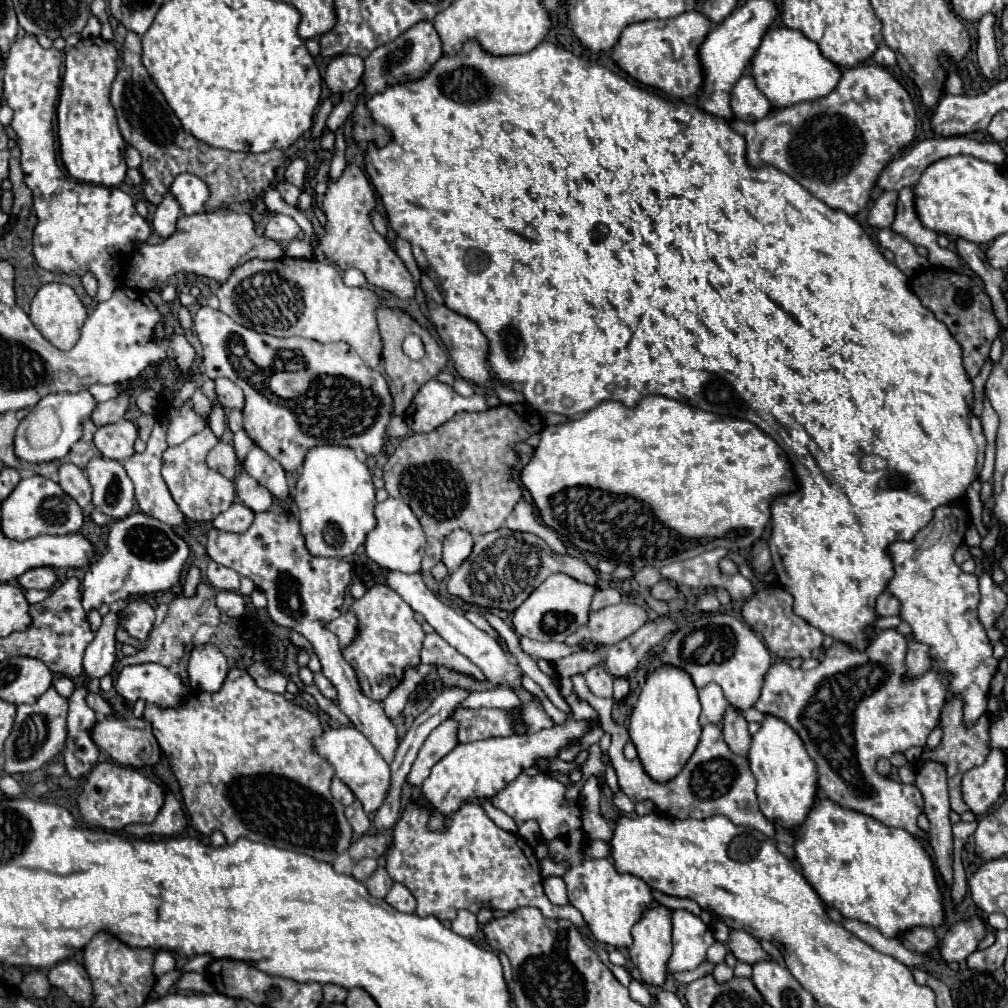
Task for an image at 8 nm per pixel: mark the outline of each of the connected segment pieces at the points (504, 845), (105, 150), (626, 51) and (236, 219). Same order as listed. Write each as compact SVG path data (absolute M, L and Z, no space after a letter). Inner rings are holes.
M410 800L396 822L392 844L386 850L386 870L394 882L404 884L414 894L418 916L436 916L442 922L452 922L460 908L478 914L480 908L512 912L522 906L536 906L546 918L566 918L574 926L586 926L574 906L556 906L546 898L534 848L530 844L526 848L522 836L498 828L480 804L462 804L462 808L446 816L444 830L428 828L430 814L430 808Z
M82 38L76 46L68 48L60 100L56 106L60 158L68 174L76 180L110 188L120 186L128 170L122 156L126 142L118 130L116 114L110 104L110 86L118 72L116 60L116 48L104 38Z
M684 12L668 20L644 20L630 24L612 50L614 62L634 80L664 90L674 98L694 96L704 82L698 48L710 32L712 22L700 12Z
M218 208L214 212L198 212L192 216L180 216L176 224L176 232L162 240L160 244L142 244L134 252L130 266L126 270L124 284L140 291L160 288L168 276L176 272L194 272L216 282L226 282L234 268L242 266L250 258L260 260L276 260L282 258L284 250L278 242L256 236L254 222L248 214L236 214L228 208Z

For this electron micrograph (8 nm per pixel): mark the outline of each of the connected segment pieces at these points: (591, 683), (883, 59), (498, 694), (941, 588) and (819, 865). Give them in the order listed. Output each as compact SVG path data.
M592 666L582 676L584 676L584 680L586 680L586 684L588 684L588 688L590 688L590 692L594 696L612 698L612 682L614 682L614 678L612 678L612 674L606 668Z
M882 44L882 46L874 52L872 60L874 60L876 64L880 64L880 66L894 66L894 64L896 64L896 54L894 54L886 44Z
M492 688L486 692L472 692L464 702L460 702L456 708L500 708L500 710L512 710L518 706L518 696L506 688Z
M960 498L952 504L938 506L934 518L910 542L892 542L888 556L892 558L896 576L890 580L888 590L902 602L900 616L912 626L916 640L930 646L932 668L946 670L954 676L950 692L964 700L964 722L970 726L986 712L988 688L998 670L998 660L992 656L992 644L976 612L980 602L978 578L964 574L954 562L956 548L964 544L968 522L968 504L966 498Z
M818 798L806 822L796 830L796 862L802 866L804 878L812 884L818 896L844 918L856 918L878 928L884 936L896 938L916 926L936 928L944 922L942 892L936 880L936 868L922 842L902 828L888 828L882 822L858 814L854 810L842 810L838 804Z

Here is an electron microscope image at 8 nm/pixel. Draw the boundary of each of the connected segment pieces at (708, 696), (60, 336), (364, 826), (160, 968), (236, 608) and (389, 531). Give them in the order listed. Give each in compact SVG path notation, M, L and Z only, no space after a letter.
M708 684L698 690L700 704L702 704L702 714L700 714L700 724L720 724L726 712L728 700L724 698L724 692L718 684Z
M44 284L30 306L30 320L38 328L38 332L58 350L70 350L78 338L80 338L80 328L86 320L86 308L78 300L76 292L68 284Z
M354 800L354 802L346 808L346 818L348 818L348 822L352 824L352 828L354 828L356 834L366 834L366 832L368 832L370 820L368 820L368 816L366 816L366 812L362 810L362 804L360 804L358 800Z
M160 950L158 954L156 954L156 958L154 958L154 974L156 976L162 976L162 974L166 974L166 972L170 972L170 970L174 970L174 956L172 956L172 952L168 952L168 950Z
M218 592L216 602L218 602L218 608L228 616L244 614L244 598L238 592Z
M388 498L384 502L378 502L376 504L376 520L378 520L378 526L366 538L368 558L388 570L398 570L398 572L406 572L406 574L420 572L420 562L422 562L426 538L424 538L420 522L414 516L414 512L410 510L410 506L402 500L396 500L396 498Z

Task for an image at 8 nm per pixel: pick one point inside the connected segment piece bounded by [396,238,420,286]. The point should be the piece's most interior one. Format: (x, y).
(403, 250)

